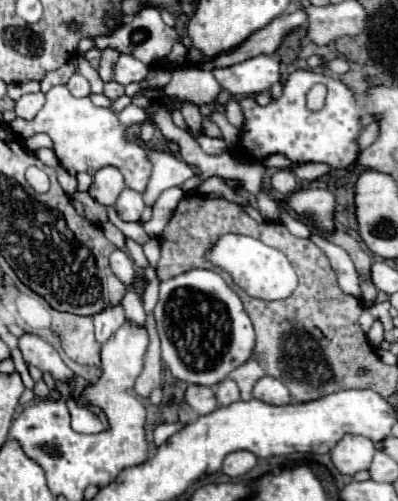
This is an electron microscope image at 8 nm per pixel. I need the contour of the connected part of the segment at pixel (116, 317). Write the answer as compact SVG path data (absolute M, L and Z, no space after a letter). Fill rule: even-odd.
M119 303L119 305L113 305L113 307L105 307L93 319L95 319L95 337L97 337L97 341L105 343L125 321L123 305Z

